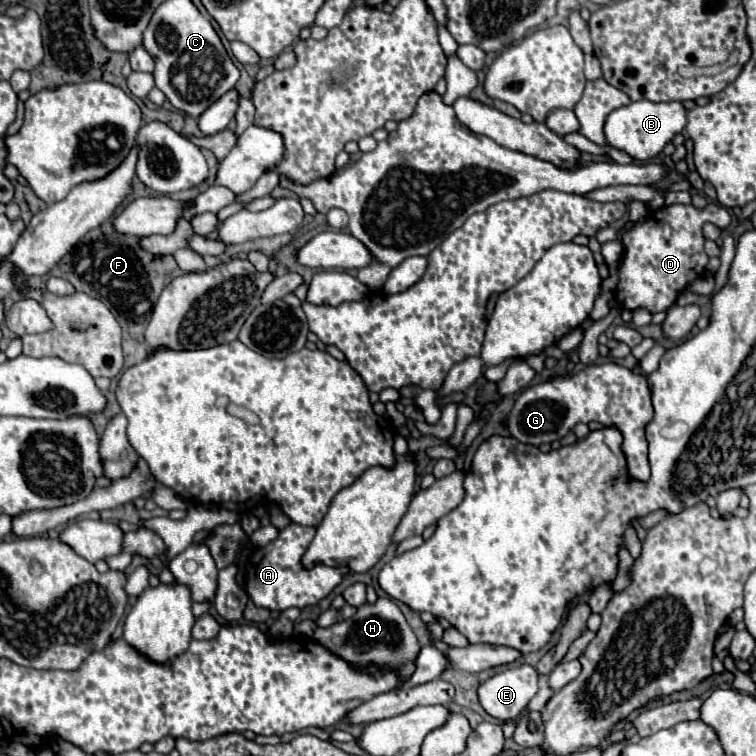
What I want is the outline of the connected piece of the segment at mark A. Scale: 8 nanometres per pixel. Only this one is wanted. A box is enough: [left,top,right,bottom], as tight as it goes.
[246,524,348,612]

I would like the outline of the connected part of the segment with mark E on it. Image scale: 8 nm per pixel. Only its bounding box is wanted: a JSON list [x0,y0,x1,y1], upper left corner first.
[478,664,538,722]

